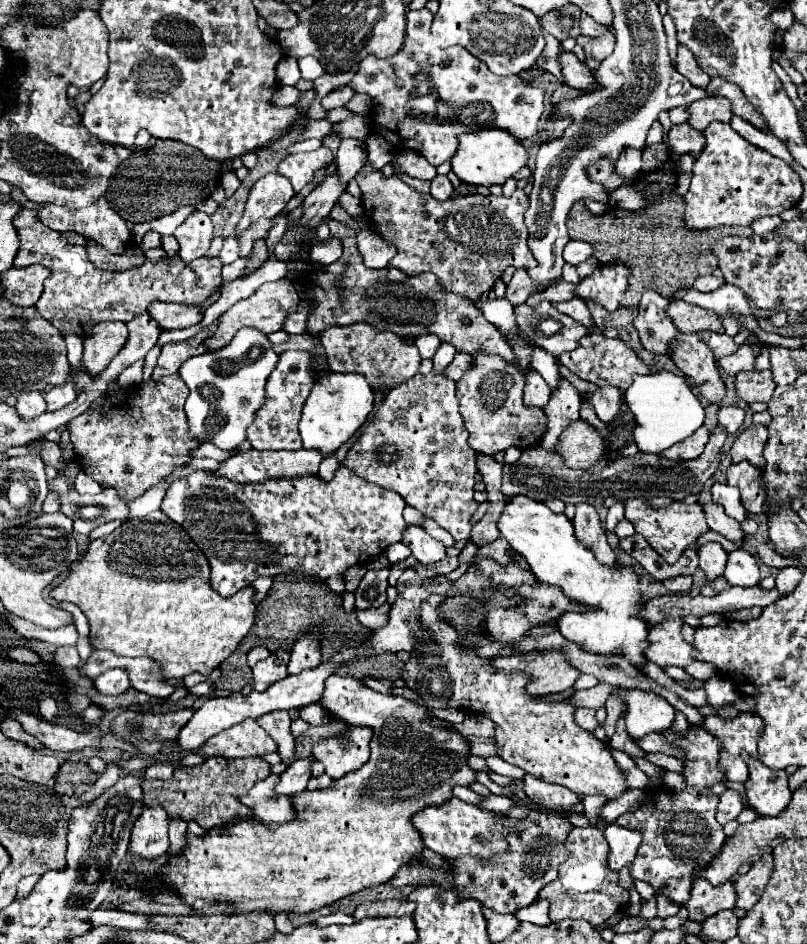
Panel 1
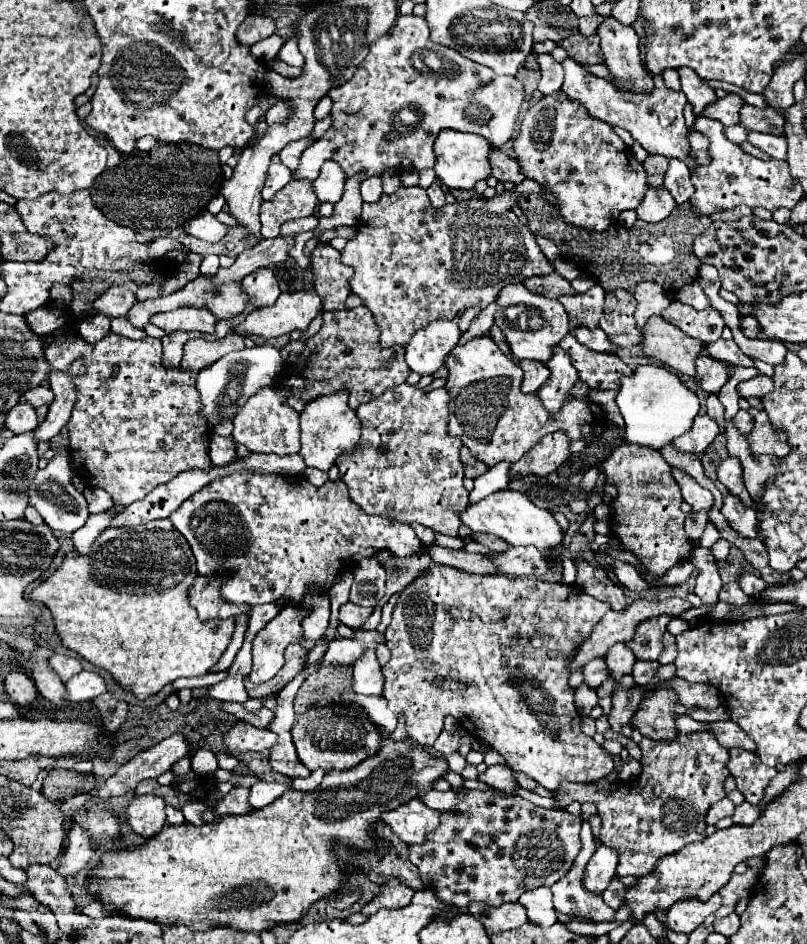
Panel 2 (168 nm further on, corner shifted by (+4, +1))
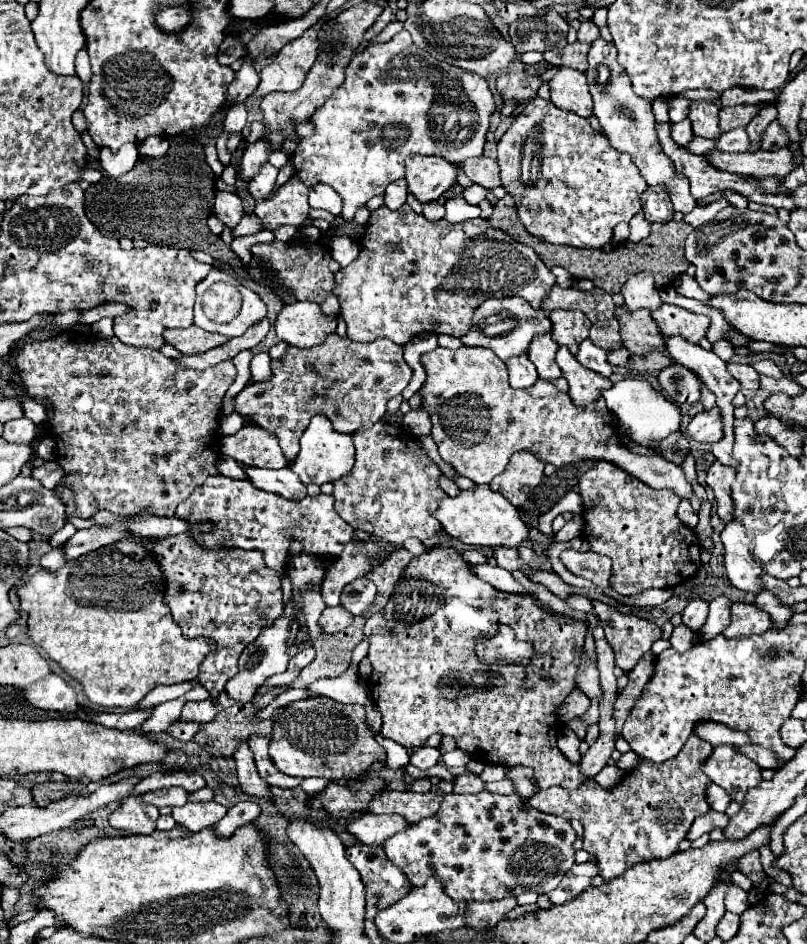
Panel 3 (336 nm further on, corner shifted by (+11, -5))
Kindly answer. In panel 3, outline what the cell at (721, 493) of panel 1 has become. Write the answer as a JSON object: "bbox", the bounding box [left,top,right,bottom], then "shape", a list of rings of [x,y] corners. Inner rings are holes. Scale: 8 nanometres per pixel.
{"bbox":[721,520,763,592],"shape":[[[731,520],[725,524],[721,532],[721,540],[725,546],[725,568],[731,584],[745,592],[761,592],[763,584],[759,580],[761,566],[753,560],[749,540],[745,528],[739,520]]]}

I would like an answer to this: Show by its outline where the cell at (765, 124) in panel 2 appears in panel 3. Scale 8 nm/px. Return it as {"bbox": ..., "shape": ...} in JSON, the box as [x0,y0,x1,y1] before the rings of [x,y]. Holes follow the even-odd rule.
{"bbox":[761,120,787,150],"shape":[[[773,120],[769,126],[767,126],[767,130],[763,132],[763,136],[761,136],[761,148],[763,150],[781,150],[781,148],[785,148],[787,146],[787,136],[785,136],[785,132],[781,130],[781,126],[779,126],[779,122],[777,120]]]}

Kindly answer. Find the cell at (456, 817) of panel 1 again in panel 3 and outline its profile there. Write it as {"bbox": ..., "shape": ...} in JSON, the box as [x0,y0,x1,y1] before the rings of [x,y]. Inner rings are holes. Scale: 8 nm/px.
{"bbox":[349,814,411,846],"shape":[[[361,814],[349,824],[349,832],[357,836],[359,842],[371,846],[383,846],[393,834],[407,830],[411,824],[399,814]]]}

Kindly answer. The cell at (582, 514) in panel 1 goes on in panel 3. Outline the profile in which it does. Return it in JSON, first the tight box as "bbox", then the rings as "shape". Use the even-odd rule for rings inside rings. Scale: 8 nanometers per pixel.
{"bbox":[591,600,661,670],"shape":[[[591,600],[591,604],[603,622],[605,638],[615,652],[615,664],[623,670],[633,670],[643,654],[651,650],[653,642],[661,638],[661,628],[651,620],[621,614],[601,600]]]}

